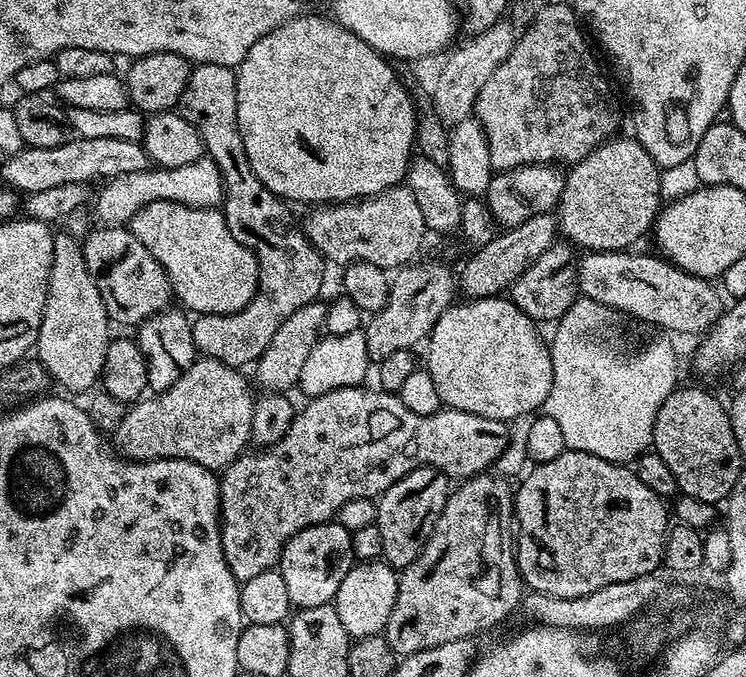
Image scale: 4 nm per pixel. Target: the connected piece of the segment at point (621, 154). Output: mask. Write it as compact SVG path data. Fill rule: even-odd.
M620 139L606 140L585 160L579 160L567 173L558 205L558 228L563 239L571 242L577 249L584 248L583 250L588 252L623 252L631 249L647 232L649 235L650 229L655 225L656 217L660 214L661 168L656 165L654 158L642 147L639 140Z

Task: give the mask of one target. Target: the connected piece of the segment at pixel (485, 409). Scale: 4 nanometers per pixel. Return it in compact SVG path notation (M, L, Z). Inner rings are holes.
M486 296L467 302L469 304L457 303L440 315L426 346L426 368L434 378L441 401L449 408L478 414L487 420L516 422L527 412L535 413L552 389L552 353L549 345L540 341L537 325L508 298Z

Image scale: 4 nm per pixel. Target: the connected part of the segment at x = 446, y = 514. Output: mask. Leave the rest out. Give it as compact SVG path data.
M499 474L469 476L457 484L460 485L449 491L446 506L420 556L399 573L398 598L386 629L390 650L394 650L397 657L403 658L459 639L473 639L479 632L490 631L519 606L520 595L526 592L513 547L516 522L513 485L508 485L511 483Z

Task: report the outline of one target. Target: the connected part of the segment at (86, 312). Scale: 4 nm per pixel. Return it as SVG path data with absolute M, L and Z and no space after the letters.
M57 231L53 242L47 302L34 348L47 372L60 385L74 392L84 392L95 383L97 385L103 375L105 357L112 341L112 322L100 287L87 270L79 239L68 232Z

